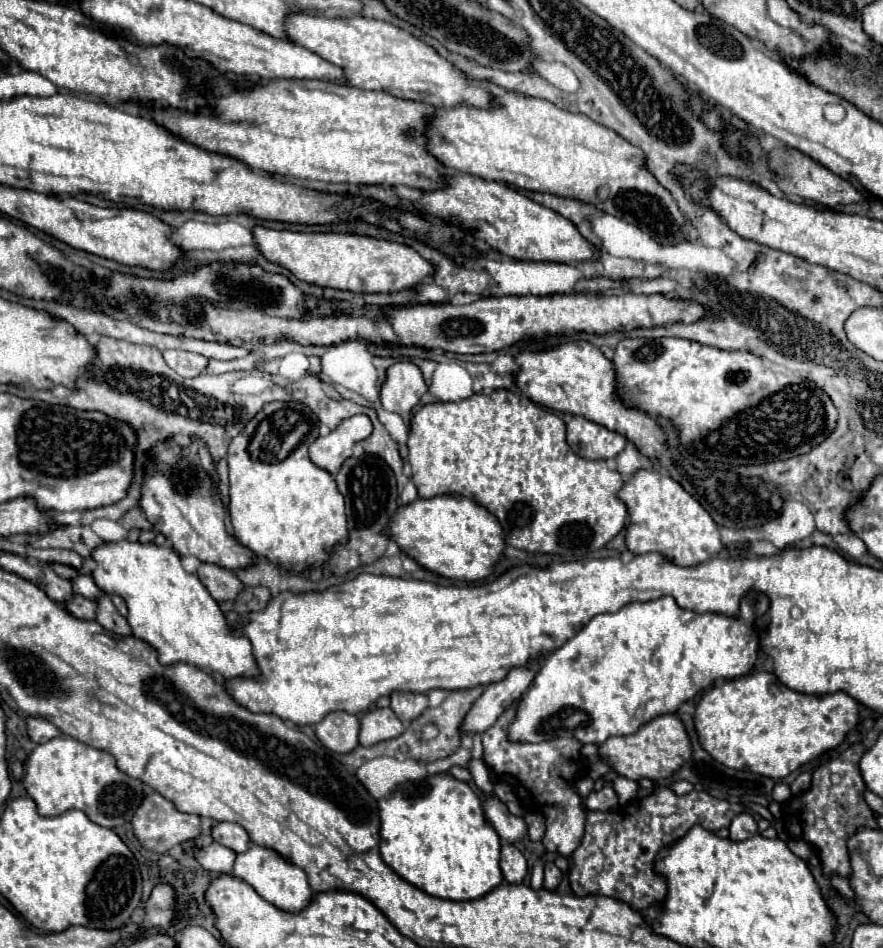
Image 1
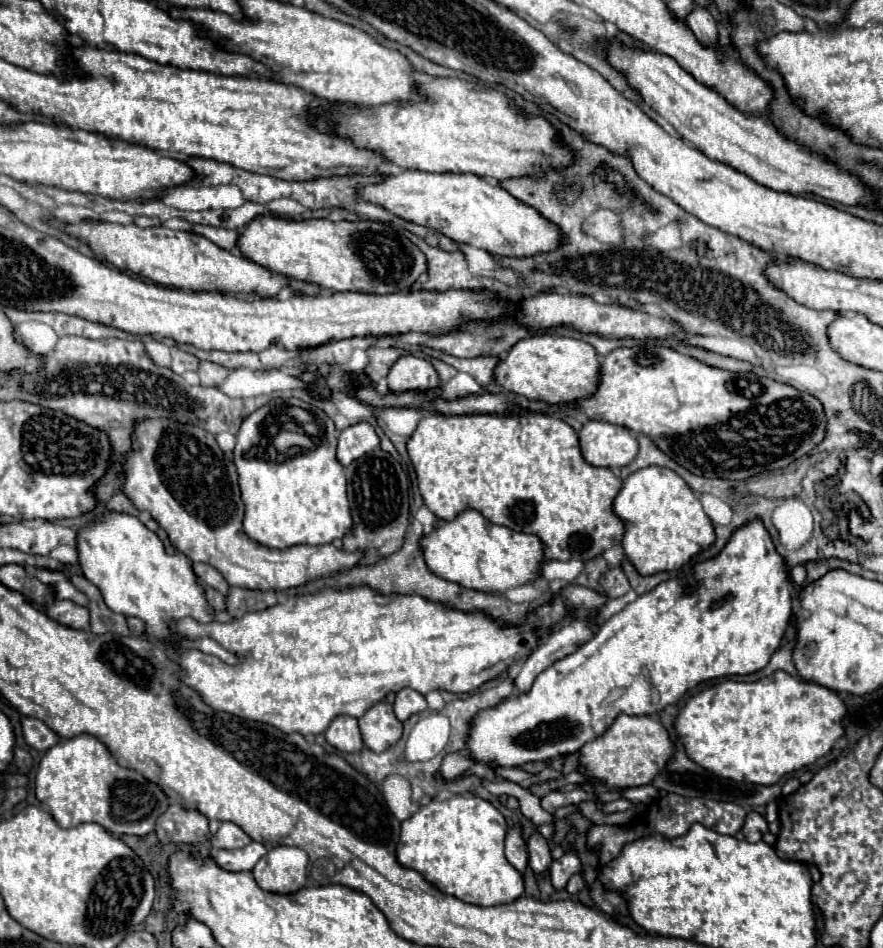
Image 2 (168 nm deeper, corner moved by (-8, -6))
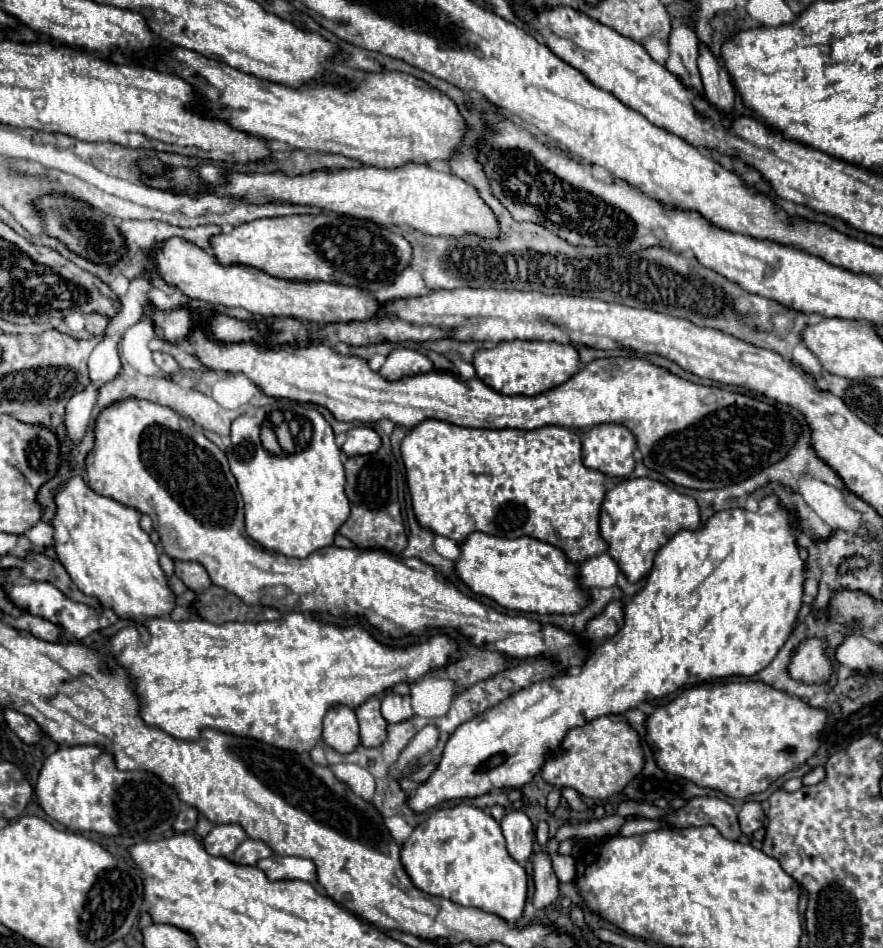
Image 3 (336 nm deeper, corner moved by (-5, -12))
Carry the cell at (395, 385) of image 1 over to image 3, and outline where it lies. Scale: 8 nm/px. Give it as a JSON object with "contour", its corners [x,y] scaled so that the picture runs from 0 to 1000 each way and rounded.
{"contour":[[[446,368],[439,377],[437,383],[430,389],[430,396],[439,402],[451,402],[464,396],[478,396],[489,391],[489,381],[469,370],[469,368]]]}

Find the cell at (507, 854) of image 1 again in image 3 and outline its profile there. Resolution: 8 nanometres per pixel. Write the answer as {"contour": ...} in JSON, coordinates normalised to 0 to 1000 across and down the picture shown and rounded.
{"contour":[[[578,855],[566,866],[566,872],[578,904],[584,910],[593,910],[602,902],[602,891],[605,891],[605,872],[600,864],[591,855]]]}

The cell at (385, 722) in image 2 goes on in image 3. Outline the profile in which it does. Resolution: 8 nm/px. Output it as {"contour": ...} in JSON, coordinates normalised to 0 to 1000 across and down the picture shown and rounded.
{"contour":[[[421,735],[403,750],[408,765],[408,782],[412,788],[428,788],[439,775],[439,761],[430,752],[430,737]]]}

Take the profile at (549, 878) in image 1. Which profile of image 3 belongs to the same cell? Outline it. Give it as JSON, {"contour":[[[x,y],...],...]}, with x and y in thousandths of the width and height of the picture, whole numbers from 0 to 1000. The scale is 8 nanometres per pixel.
{"contour":[[[627,900],[627,902],[623,902],[623,906],[625,906],[627,921],[630,921],[630,925],[632,925],[634,931],[646,931],[646,929],[652,927],[652,910],[650,910],[648,904]]]}

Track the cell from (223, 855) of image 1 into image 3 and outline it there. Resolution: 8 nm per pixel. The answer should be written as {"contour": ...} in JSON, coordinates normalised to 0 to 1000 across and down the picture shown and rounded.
{"contour":[[[279,885],[270,898],[260,902],[260,908],[267,912],[290,912],[294,906],[301,906],[308,902],[308,896],[299,887]]]}

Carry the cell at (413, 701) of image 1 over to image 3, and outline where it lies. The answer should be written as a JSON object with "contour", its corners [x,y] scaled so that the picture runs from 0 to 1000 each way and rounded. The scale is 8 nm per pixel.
{"contour":[[[439,731],[433,737],[433,754],[439,763],[453,763],[453,761],[469,756],[469,748],[464,744],[464,733]]]}

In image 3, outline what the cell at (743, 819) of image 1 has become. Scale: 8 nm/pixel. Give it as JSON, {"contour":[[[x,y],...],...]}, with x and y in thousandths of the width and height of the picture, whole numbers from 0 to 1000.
{"contour":[[[843,847],[843,851],[836,858],[836,864],[840,879],[849,883],[854,877],[858,877],[865,870],[865,855],[861,847]]]}

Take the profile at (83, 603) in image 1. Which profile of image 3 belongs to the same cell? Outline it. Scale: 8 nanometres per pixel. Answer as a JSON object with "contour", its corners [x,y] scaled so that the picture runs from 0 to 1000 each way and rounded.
{"contour":[[[27,647],[25,651],[20,651],[16,655],[16,661],[25,664],[25,666],[34,666],[36,670],[52,674],[52,676],[70,676],[70,661],[68,659],[63,659],[54,653],[48,653],[43,649],[36,649],[36,647]]]}

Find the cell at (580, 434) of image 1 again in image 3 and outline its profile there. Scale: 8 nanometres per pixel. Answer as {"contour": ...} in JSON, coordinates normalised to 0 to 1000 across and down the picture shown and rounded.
{"contour":[[[684,446],[684,448],[673,448],[661,465],[659,465],[659,484],[666,495],[675,495],[689,503],[711,503],[718,495],[718,474],[720,474],[720,463],[718,459],[698,446]]]}

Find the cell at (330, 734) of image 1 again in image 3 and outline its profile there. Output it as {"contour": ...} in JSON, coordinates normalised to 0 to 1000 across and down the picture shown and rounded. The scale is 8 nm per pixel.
{"contour":[[[383,744],[371,750],[367,756],[367,771],[365,780],[371,788],[383,794],[396,794],[408,786],[408,771],[403,752],[396,746]]]}

